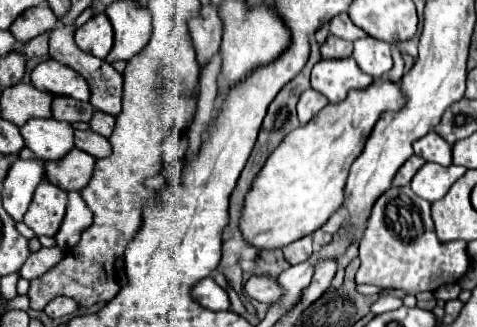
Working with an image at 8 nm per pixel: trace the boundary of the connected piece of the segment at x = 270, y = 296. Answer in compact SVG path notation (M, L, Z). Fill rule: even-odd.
M251 276L245 282L245 292L249 298L255 298L257 302L265 302L265 304L273 304L281 296L281 288L277 280L269 276Z

